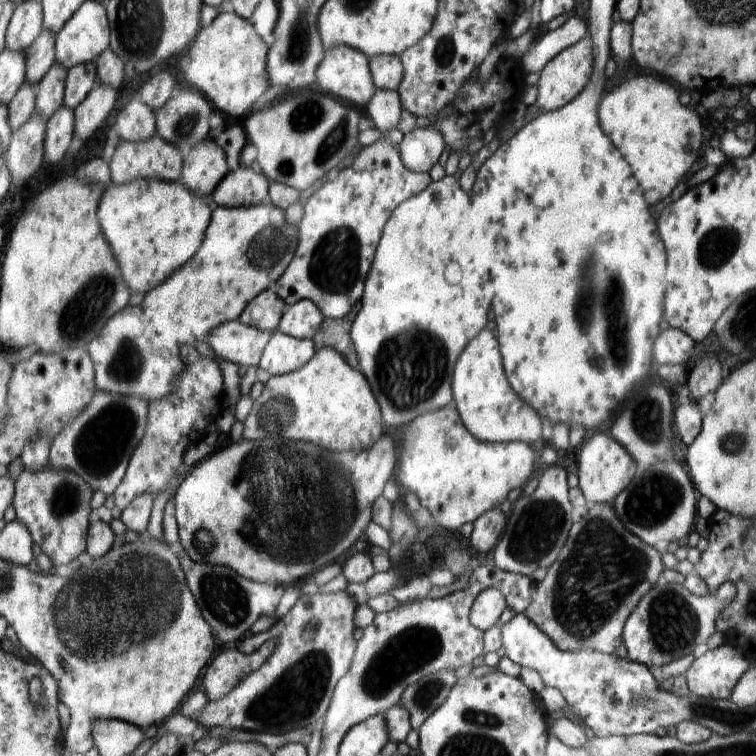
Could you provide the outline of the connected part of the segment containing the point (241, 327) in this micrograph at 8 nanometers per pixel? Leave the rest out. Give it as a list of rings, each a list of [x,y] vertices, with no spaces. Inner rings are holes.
[[[240,320],[216,326],[210,342],[212,352],[239,366],[259,366],[260,354],[275,330],[260,332]]]

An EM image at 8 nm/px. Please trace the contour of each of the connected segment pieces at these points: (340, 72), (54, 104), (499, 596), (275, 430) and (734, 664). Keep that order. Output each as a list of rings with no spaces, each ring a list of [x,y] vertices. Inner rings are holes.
[[[348,46],[329,47],[325,54],[317,77],[320,88],[349,105],[365,108],[376,90],[368,57]]]
[[[55,62],[48,70],[48,76],[38,87],[37,111],[44,115],[44,122],[48,122],[52,118],[52,114],[63,105],[66,78],[66,68]]]
[[[486,588],[475,598],[474,607],[470,612],[470,621],[479,627],[480,631],[491,629],[506,608],[506,602],[504,602],[506,597],[502,590]]]
[[[319,347],[302,369],[272,375],[263,385],[262,394],[253,400],[250,414],[243,422],[242,439],[256,441],[281,436],[310,440],[336,452],[362,452],[382,438],[381,408],[363,371],[352,367],[334,348]]]
[[[732,643],[698,653],[685,677],[688,688],[702,698],[729,699],[748,670],[748,662],[732,650]]]

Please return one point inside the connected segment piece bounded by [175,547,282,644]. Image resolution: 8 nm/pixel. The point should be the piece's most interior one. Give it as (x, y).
(231, 603)

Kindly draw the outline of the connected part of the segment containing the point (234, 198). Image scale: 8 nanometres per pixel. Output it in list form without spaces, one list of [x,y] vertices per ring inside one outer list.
[[[238,164],[236,170],[223,178],[219,188],[215,190],[213,200],[217,206],[256,206],[264,204],[262,200],[268,194],[266,175],[251,167]]]

